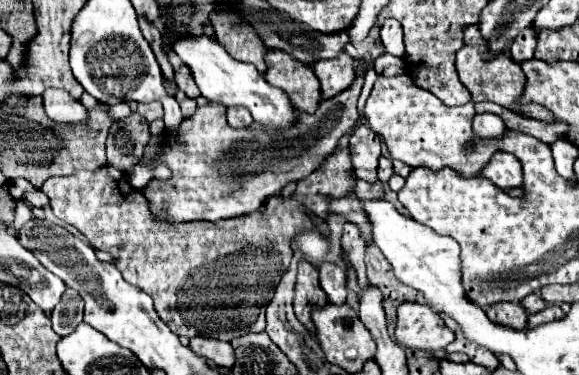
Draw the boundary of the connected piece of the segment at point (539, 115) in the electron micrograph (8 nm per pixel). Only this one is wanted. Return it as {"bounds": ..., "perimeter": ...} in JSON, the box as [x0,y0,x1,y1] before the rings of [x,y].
{"bounds":[456,46,554,122],"perimeter":[[[462,46],[456,54],[456,70],[458,70],[460,82],[472,94],[472,102],[490,100],[490,102],[504,106],[520,116],[542,120],[542,122],[554,122],[554,114],[548,108],[534,104],[534,102],[528,102],[528,104],[520,102],[520,96],[524,94],[524,84],[526,84],[526,76],[522,72],[520,64],[512,62],[512,58],[508,58],[506,54],[502,54],[500,58],[494,58],[492,62],[484,62],[482,54],[484,54],[484,50],[478,50],[476,46]]]}

